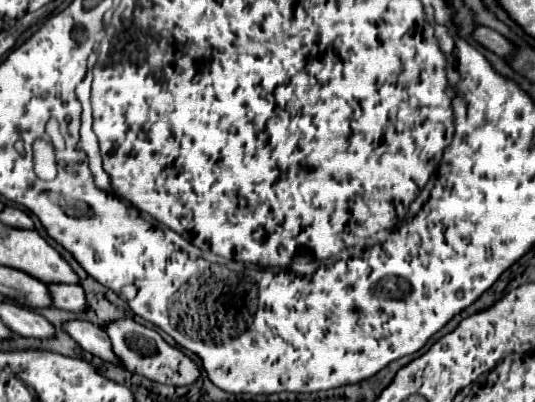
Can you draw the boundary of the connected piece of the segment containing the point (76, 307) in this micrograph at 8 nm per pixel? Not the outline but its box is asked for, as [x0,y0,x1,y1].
[49,284,85,314]

